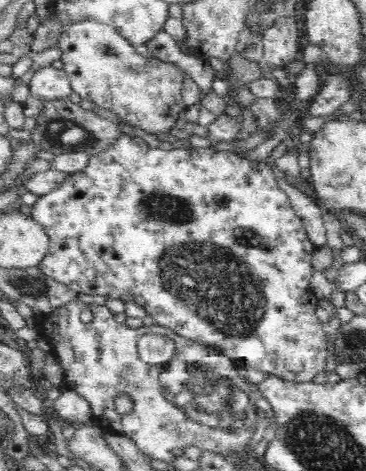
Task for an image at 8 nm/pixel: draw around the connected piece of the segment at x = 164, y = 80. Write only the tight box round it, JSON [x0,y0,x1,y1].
[57,19,183,133]

